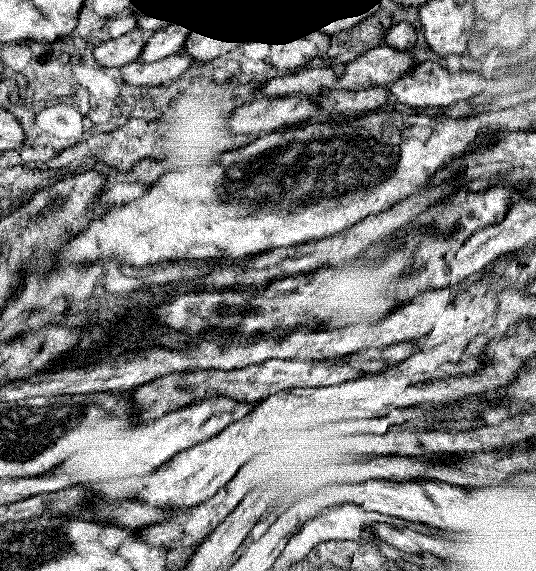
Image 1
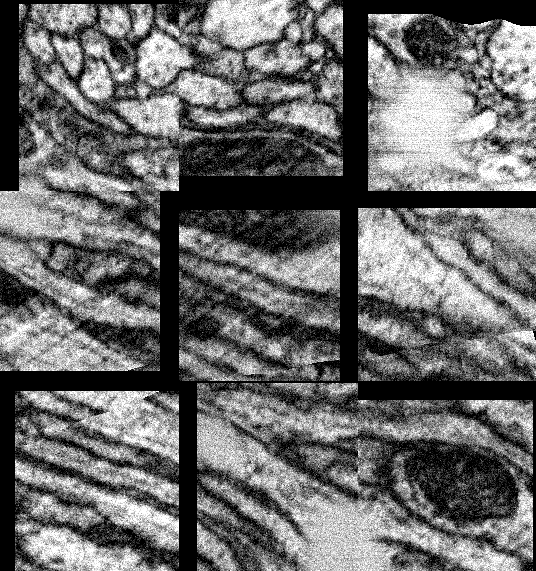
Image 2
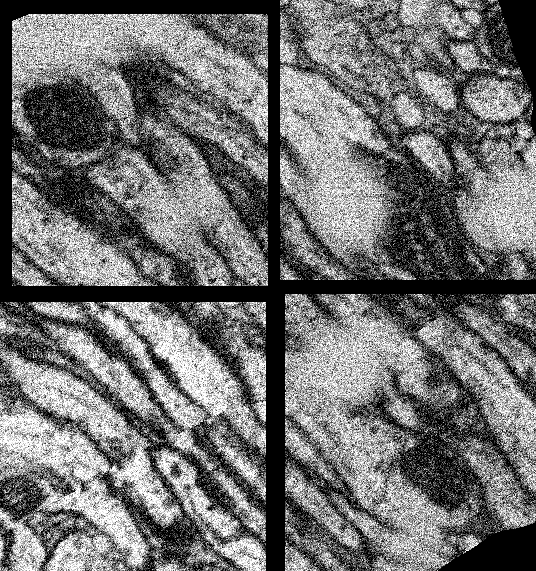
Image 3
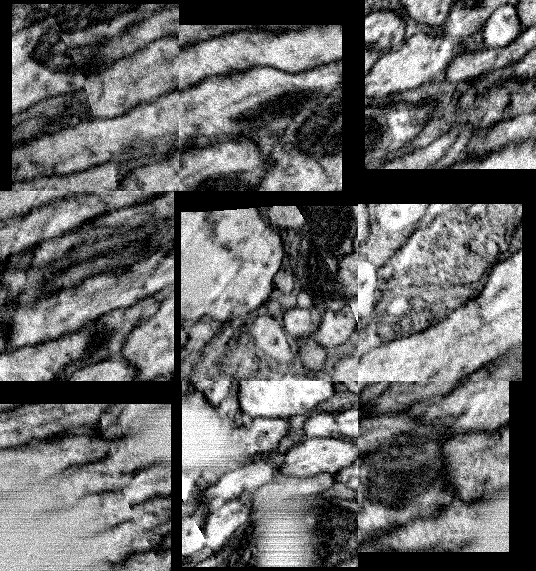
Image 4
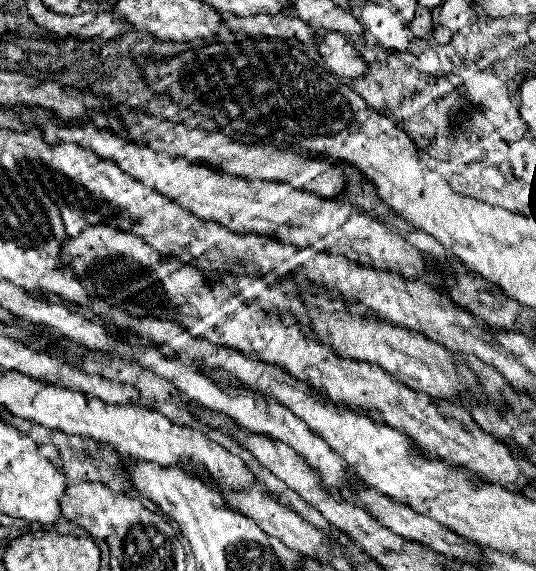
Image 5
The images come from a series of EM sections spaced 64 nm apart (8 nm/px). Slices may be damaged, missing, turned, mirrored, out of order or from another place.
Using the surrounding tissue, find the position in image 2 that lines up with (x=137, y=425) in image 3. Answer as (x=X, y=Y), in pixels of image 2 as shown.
(x=162, y=508)

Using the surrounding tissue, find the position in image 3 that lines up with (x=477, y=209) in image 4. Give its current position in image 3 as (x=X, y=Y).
(x=377, y=48)

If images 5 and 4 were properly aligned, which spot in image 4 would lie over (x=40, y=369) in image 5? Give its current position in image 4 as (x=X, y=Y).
(x=125, y=254)

